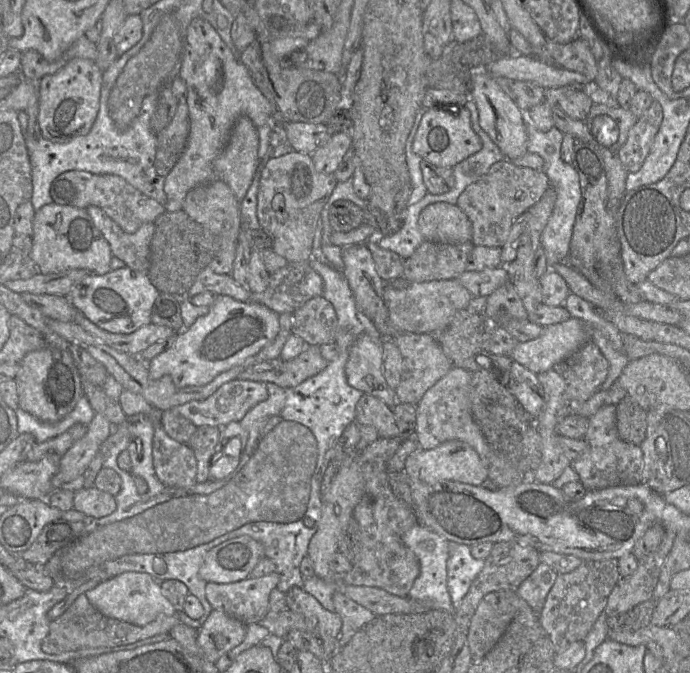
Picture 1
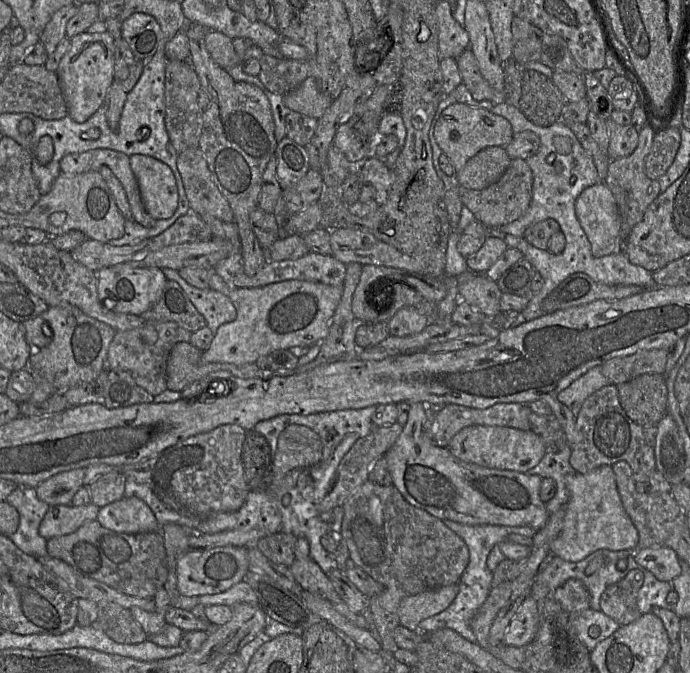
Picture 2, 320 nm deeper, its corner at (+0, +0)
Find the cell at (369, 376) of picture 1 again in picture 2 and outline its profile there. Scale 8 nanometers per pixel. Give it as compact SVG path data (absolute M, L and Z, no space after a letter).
M421 402L411 404L408 420L401 434L384 455L393 485L405 500L441 520L447 519L471 526L490 524L541 530L549 519L546 504L540 499L542 478L539 475L528 475L517 471L486 468L458 459L448 447L439 447L433 438L423 431L428 409L429 407Z

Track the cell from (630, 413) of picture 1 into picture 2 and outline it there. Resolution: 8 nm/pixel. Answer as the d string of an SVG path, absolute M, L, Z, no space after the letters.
M642 374L617 386L622 408L638 425L656 426L667 413L668 389L664 374Z

